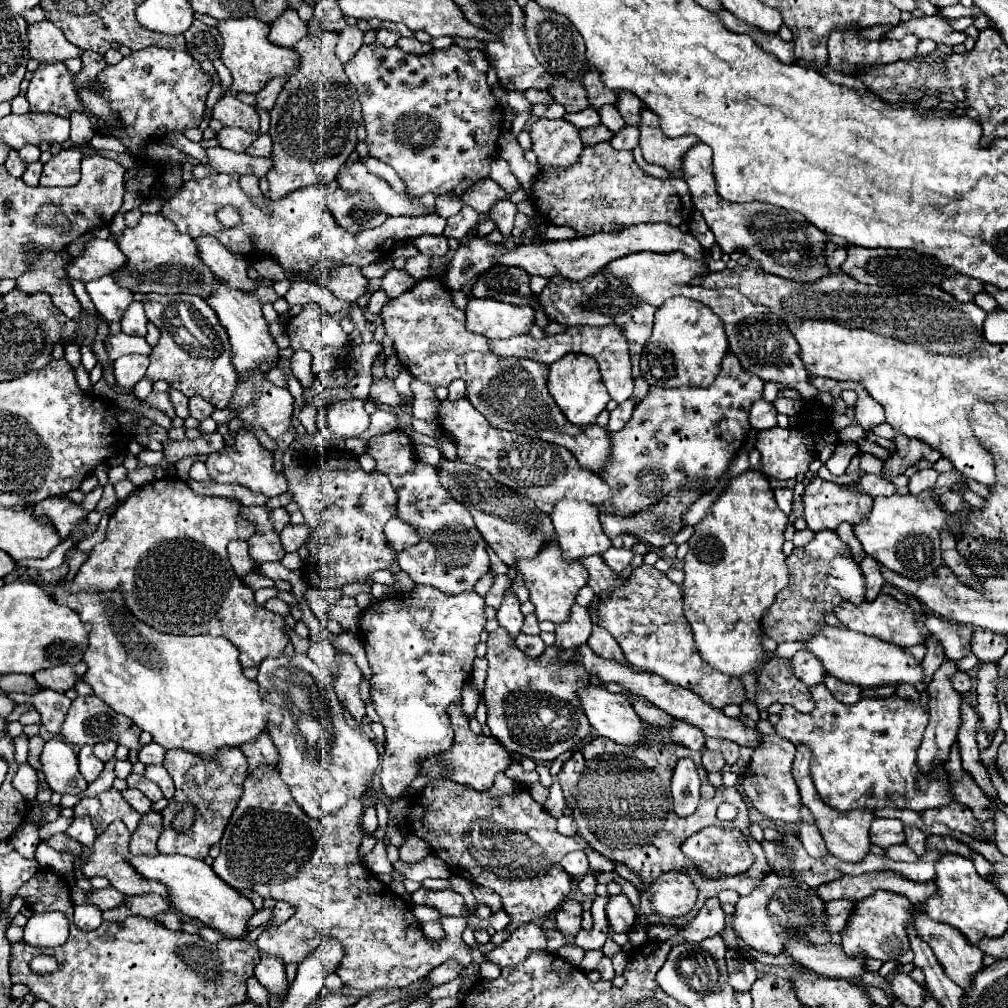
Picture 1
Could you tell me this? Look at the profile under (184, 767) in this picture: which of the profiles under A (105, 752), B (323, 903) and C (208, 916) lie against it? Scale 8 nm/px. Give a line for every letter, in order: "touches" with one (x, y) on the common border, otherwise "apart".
A: apart
B: touches (234, 809)
C: touches (182, 855)

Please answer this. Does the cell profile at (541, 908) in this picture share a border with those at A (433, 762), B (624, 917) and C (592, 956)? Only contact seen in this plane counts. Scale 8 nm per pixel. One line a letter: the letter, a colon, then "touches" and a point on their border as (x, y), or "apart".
A: touches (457, 782)
B: apart
C: apart

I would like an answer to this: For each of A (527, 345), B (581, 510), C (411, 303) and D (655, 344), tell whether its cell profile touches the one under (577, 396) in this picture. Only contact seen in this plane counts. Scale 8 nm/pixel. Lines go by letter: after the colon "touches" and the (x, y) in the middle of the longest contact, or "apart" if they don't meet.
A: touches (597, 364)
B: apart
C: touches (558, 405)
D: apart

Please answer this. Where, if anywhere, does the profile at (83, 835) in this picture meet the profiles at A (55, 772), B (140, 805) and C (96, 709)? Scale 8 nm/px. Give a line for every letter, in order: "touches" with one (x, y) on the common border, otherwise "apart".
A: apart
B: apart
C: apart

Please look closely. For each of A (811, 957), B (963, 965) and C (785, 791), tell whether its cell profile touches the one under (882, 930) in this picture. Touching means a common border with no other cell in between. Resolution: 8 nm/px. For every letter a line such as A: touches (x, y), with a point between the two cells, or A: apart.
A: touches (851, 954)
B: touches (912, 914)
C: apart

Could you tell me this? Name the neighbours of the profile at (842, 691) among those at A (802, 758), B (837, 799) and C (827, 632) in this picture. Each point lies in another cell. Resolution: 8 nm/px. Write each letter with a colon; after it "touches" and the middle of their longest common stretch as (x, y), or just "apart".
A: apart
B: touches (836, 698)
C: touches (845, 682)

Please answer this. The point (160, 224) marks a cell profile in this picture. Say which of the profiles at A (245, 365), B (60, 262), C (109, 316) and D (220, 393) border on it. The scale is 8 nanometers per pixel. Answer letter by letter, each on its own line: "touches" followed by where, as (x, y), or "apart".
A: touches (213, 291)
B: apart
C: touches (121, 285)
D: touches (179, 293)

